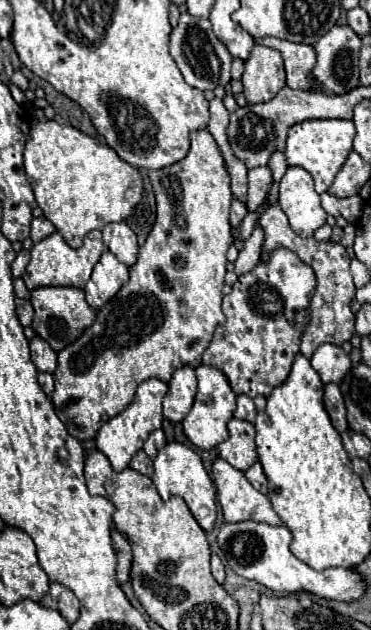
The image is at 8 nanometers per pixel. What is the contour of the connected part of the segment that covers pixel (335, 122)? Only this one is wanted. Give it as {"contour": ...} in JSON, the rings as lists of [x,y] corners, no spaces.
{"contour":[[[312,119],[296,123],[288,131],[288,143],[286,143],[286,161],[288,165],[298,165],[306,169],[316,183],[316,193],[324,193],[330,189],[336,173],[344,165],[348,153],[352,151],[352,139],[354,139],[354,123],[344,119]]]}

